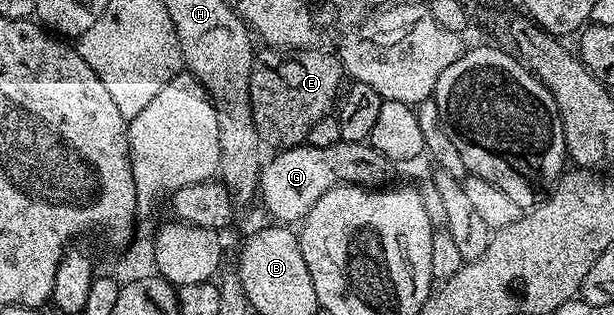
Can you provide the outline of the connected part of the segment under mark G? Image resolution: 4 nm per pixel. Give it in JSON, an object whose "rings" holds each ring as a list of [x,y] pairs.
{"rings":[[[306,142],[300,147],[287,147],[276,152],[273,160],[266,162],[261,169],[259,203],[265,206],[270,220],[281,225],[297,225],[305,214],[327,193],[336,187],[352,185],[366,189],[377,189],[389,179],[391,164],[383,153],[379,153],[368,142],[336,143],[319,149]]]}

